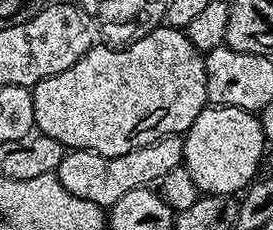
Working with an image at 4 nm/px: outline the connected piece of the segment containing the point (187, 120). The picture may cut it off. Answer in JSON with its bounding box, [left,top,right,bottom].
[32,24,209,158]

